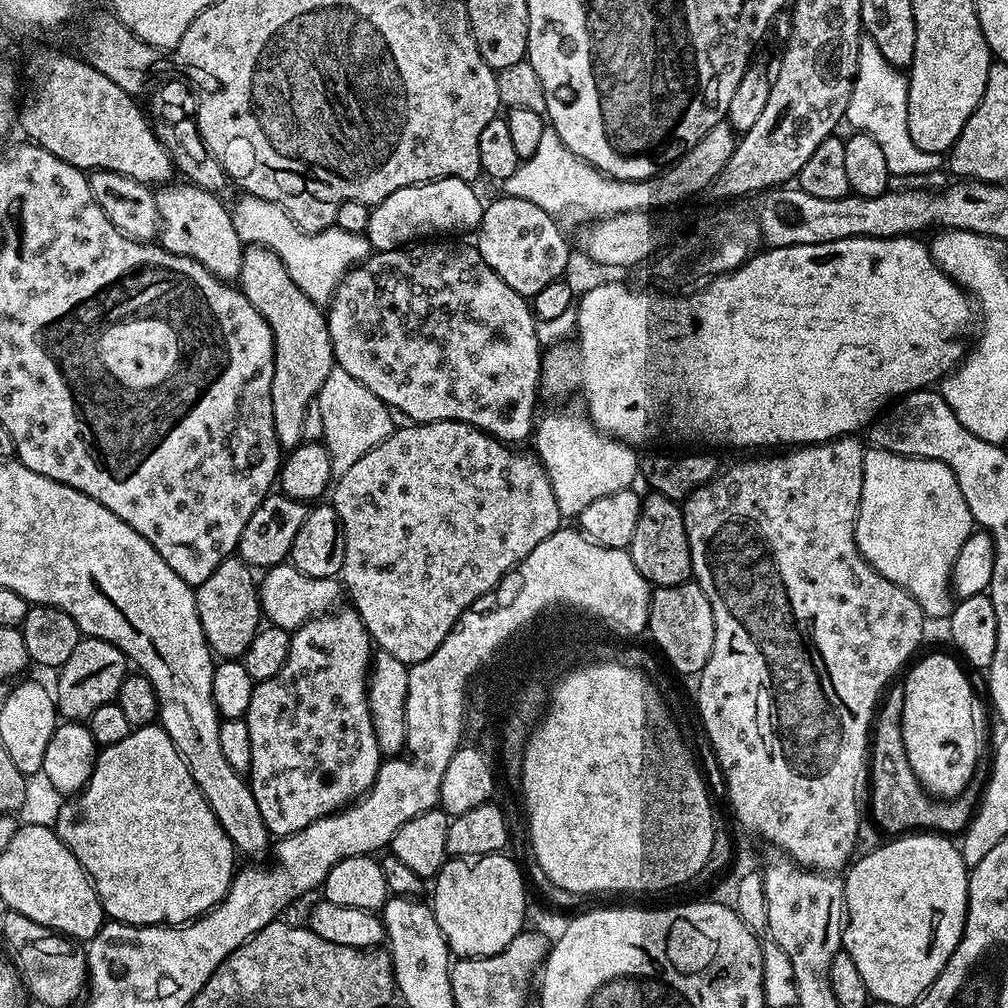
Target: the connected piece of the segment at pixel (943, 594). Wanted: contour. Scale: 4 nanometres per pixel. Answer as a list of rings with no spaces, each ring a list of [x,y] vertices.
[[[881,448],[865,451],[862,498],[856,511],[856,545],[874,571],[911,594],[925,617],[944,618],[951,613],[954,558],[958,558],[958,550],[973,531],[970,506],[966,506],[948,464],[899,456]]]

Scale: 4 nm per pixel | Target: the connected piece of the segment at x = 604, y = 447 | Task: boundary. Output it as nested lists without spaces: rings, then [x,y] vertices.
[[[583,411],[552,412],[542,416],[534,428],[534,452],[550,478],[561,517],[579,517],[590,502],[635,485],[641,457],[636,456],[637,449],[633,445],[605,436]]]

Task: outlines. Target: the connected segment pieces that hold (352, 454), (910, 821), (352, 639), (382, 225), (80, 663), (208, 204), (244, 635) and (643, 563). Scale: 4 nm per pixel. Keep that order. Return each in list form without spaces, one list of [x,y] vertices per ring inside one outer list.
[[[337,364],[333,365],[330,374],[319,388],[314,406],[316,411],[318,410],[324,434],[322,443],[330,454],[331,472],[336,478],[346,474],[359,458],[385,441],[396,429],[396,422],[388,405],[382,403],[368,387],[362,386]]]
[[[900,686],[894,688],[883,697],[882,707],[875,717],[874,727],[870,732],[872,816],[882,831],[892,832],[888,834],[912,834],[917,830],[947,830],[949,833],[963,833],[968,823],[972,821],[974,809],[978,804],[978,792],[975,792],[975,787],[969,786],[960,796],[951,797],[945,802],[943,799],[932,797],[921,786],[920,779],[914,774],[906,758],[906,746],[902,742],[904,689]]]
[[[344,607],[333,611],[331,614],[314,616],[307,620],[301,628],[291,633],[290,650],[286,654],[286,662],[282,666],[282,670],[278,670],[278,674],[274,674],[274,678],[259,681],[252,689],[250,706],[246,713],[248,729],[250,730],[250,758],[252,759],[250,787],[254,798],[258,802],[262,822],[268,828],[269,833],[276,838],[294,834],[298,830],[310,826],[310,822],[318,822],[318,818],[326,818],[330,813],[338,812],[359,800],[372,787],[382,763],[382,753],[378,742],[374,738],[372,711],[368,705],[368,677],[370,675],[370,665],[374,659],[374,645],[372,637],[364,629],[364,623],[360,615],[351,607]]]
[[[447,176],[394,190],[390,198],[375,205],[370,211],[366,233],[370,246],[377,252],[389,252],[411,245],[421,238],[452,238],[455,232],[479,229],[486,204],[480,201],[479,194],[472,187],[469,181]]]
[[[81,638],[74,646],[74,654],[58,669],[60,676],[54,687],[54,699],[57,713],[68,722],[84,722],[98,706],[113,703],[120,695],[122,682],[130,674],[130,661],[118,646],[105,640]]]
[[[169,182],[155,193],[157,210],[162,225],[162,247],[176,256],[197,260],[212,275],[225,282],[240,279],[245,245],[234,230],[231,211],[219,195],[189,182]]]
[[[239,555],[227,556],[206,582],[195,585],[196,613],[202,622],[202,630],[209,648],[217,657],[235,660],[243,657],[262,627],[258,580],[253,569]]]
[[[659,494],[645,495],[630,551],[634,558],[634,566],[638,566],[638,570],[647,578],[649,584],[667,586],[685,583],[692,576],[692,559],[681,505]]]

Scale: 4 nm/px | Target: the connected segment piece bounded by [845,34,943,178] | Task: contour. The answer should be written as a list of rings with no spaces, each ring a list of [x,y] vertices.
[[[867,34],[861,35],[859,44],[858,70],[856,71],[855,84],[852,87],[850,102],[847,104],[847,114],[845,121],[849,123],[851,129],[864,132],[874,138],[885,155],[886,166],[889,175],[896,176],[917,176],[921,177],[931,172],[941,169],[943,157],[939,153],[932,153],[918,149],[914,146],[914,140],[910,136],[909,130],[909,86],[908,77],[901,70],[893,67],[874,41]]]

